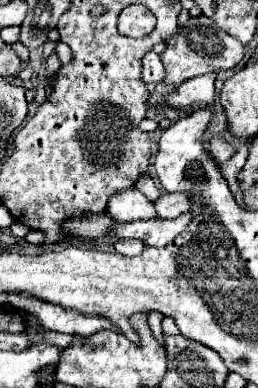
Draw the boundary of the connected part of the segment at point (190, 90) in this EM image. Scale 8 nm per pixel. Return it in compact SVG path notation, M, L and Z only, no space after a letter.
M206 73L200 77L192 77L188 81L184 81L182 85L178 85L176 89L172 89L164 103L172 109L176 109L178 113L190 111L194 105L212 105L214 101L214 79L216 73Z

